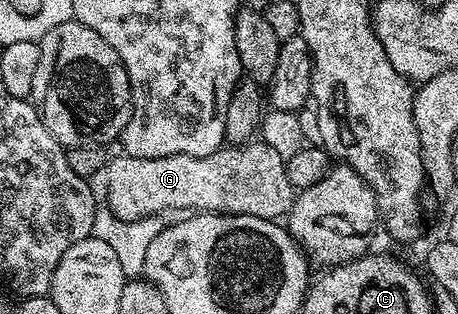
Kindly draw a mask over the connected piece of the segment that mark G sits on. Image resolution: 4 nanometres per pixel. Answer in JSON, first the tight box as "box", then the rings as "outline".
{"box":[104,141,296,220],"outline":[[[251,141],[241,145],[223,145],[217,151],[208,153],[204,157],[192,157],[191,155],[173,155],[172,157],[132,157],[125,153],[118,153],[118,156],[111,158],[106,164],[104,172],[104,180],[106,179],[106,199],[105,206],[116,217],[121,219],[143,219],[149,215],[161,216],[162,211],[182,211],[178,213],[217,213],[220,215],[251,215],[252,217],[260,217],[261,219],[281,220],[289,212],[290,206],[294,204],[296,187],[290,184],[290,175],[286,172],[288,167],[287,160],[282,159],[275,149],[269,147],[263,141]]]}

